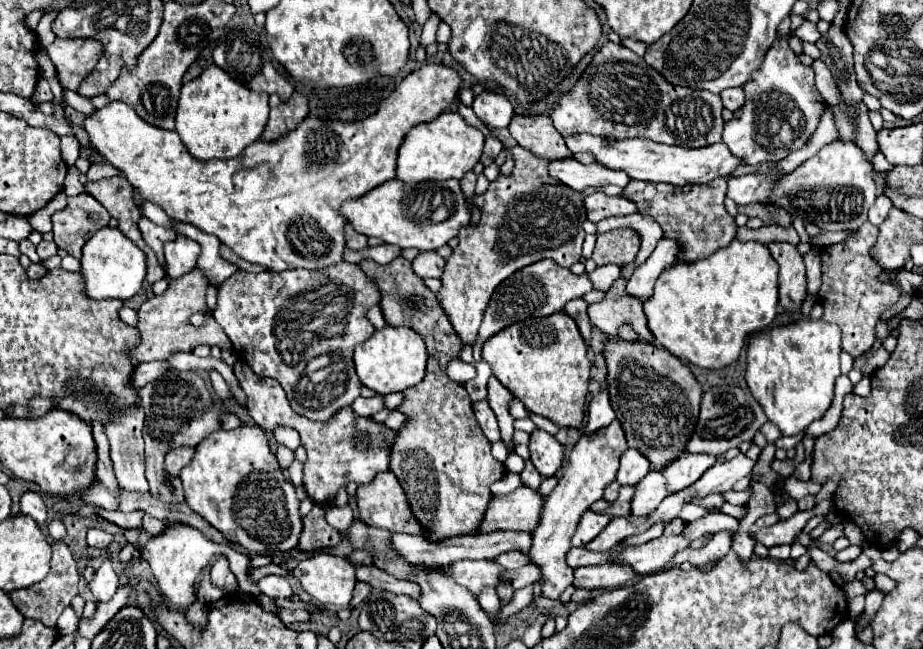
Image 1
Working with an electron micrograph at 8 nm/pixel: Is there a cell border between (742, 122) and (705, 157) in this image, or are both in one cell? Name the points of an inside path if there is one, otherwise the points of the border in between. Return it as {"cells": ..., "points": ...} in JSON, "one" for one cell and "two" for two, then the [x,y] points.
{"cells":"two","points":[[722,142],[725,145],[727,145],[729,151],[731,151],[731,153],[735,157],[738,157],[742,161],[742,164]]}

